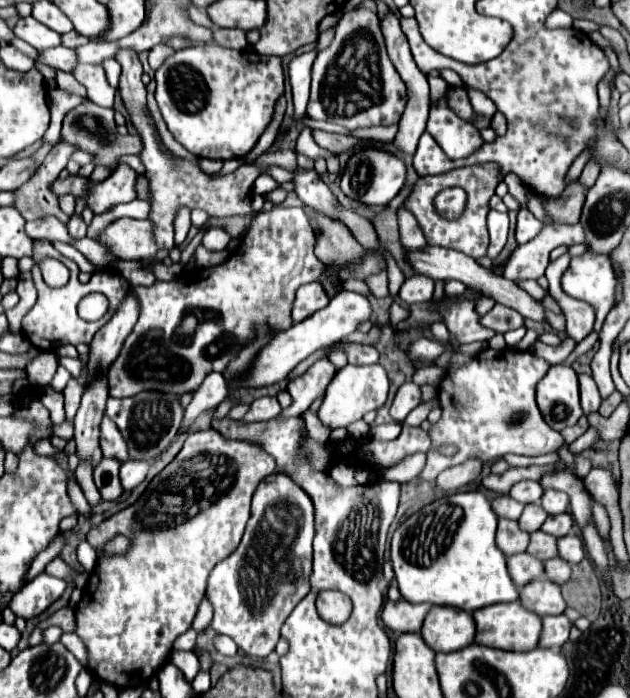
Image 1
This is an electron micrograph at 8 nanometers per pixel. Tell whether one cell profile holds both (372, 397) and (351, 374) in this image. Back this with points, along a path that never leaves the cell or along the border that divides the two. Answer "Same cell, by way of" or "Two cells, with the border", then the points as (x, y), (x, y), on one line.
Same cell, by way of (364, 385)

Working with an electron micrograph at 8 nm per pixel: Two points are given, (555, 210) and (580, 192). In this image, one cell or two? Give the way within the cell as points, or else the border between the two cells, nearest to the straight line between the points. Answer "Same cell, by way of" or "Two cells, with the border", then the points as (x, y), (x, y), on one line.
Same cell, by way of (568, 207)

